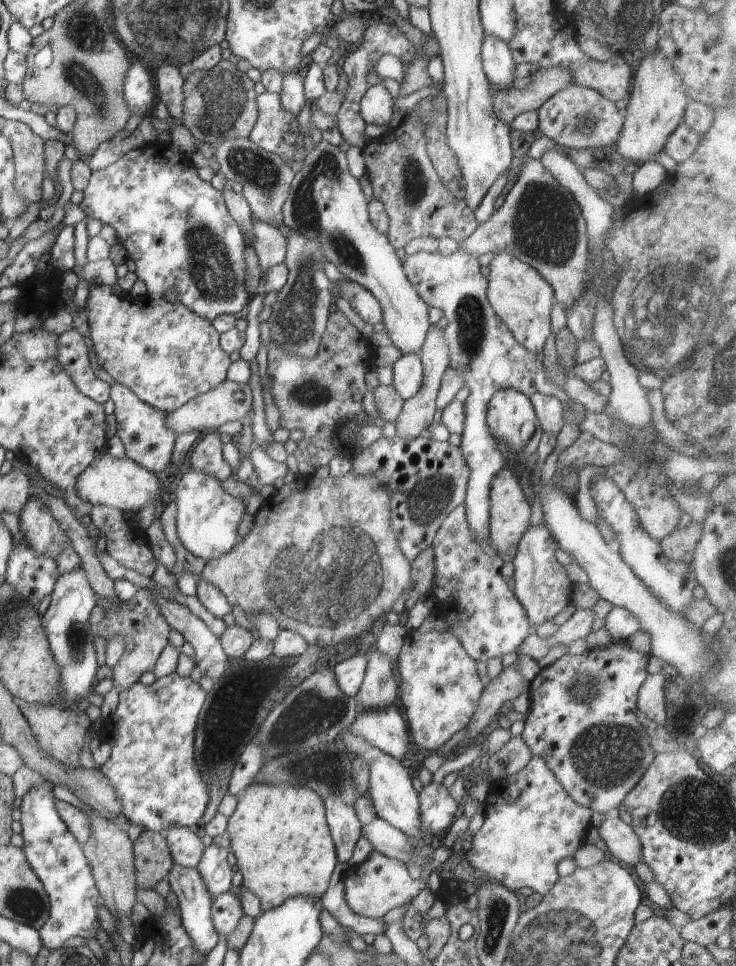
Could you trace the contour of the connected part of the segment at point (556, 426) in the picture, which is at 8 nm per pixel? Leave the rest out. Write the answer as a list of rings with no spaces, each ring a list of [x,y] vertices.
[[[535,392],[528,397],[534,407],[540,428],[543,432],[558,435],[565,424],[563,419],[564,406],[558,397]]]

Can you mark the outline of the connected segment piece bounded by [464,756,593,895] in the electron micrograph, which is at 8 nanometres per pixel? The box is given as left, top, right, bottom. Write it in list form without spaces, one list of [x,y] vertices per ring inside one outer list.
[[[533,756],[520,772],[492,782],[484,822],[464,858],[508,890],[518,892],[528,886],[546,894],[560,877],[558,863],[584,844],[592,813],[591,808],[574,802],[544,760]]]

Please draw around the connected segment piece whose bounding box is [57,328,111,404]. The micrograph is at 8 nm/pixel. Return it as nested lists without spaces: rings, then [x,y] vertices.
[[[73,328],[58,337],[57,357],[78,390],[94,402],[104,404],[110,398],[111,385],[96,377],[87,342],[88,339]]]

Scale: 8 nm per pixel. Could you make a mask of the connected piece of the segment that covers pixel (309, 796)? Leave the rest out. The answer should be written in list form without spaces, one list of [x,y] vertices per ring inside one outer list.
[[[252,782],[238,796],[238,804],[228,817],[227,831],[237,863],[234,868],[242,874],[242,886],[253,892],[264,911],[280,906],[286,899],[297,896],[321,898],[329,885],[337,860],[335,842],[328,828],[325,802],[311,788],[290,783]]]

